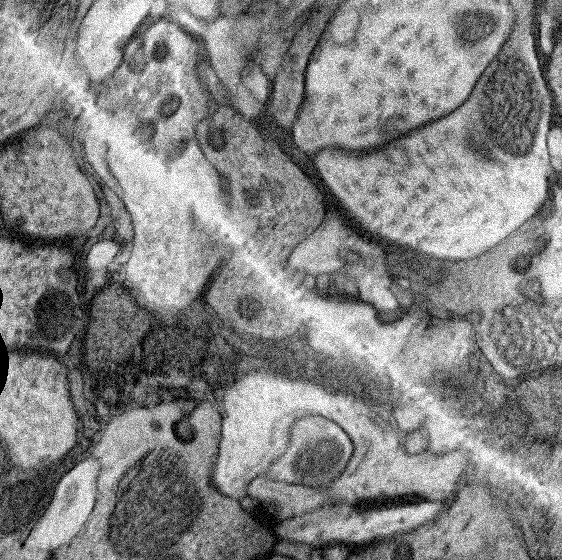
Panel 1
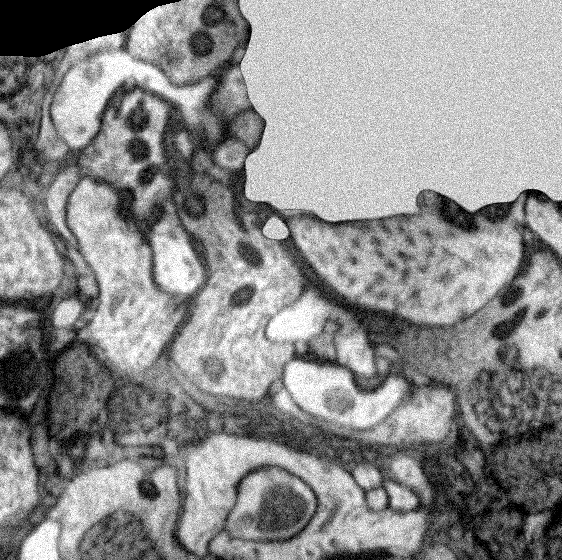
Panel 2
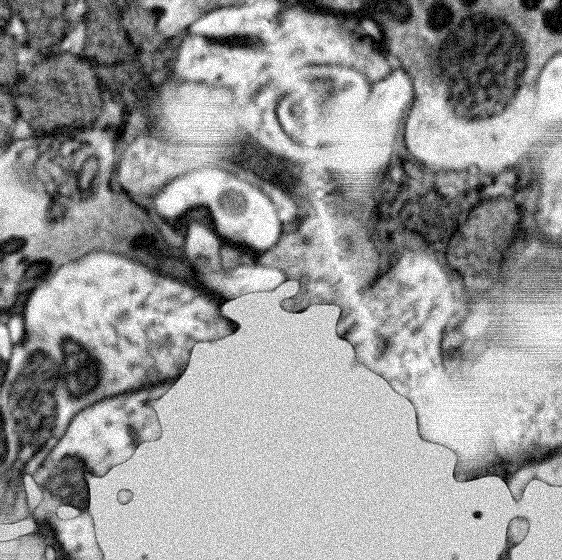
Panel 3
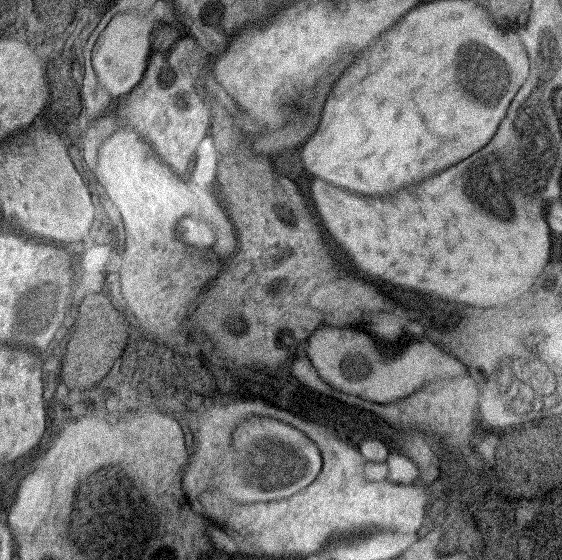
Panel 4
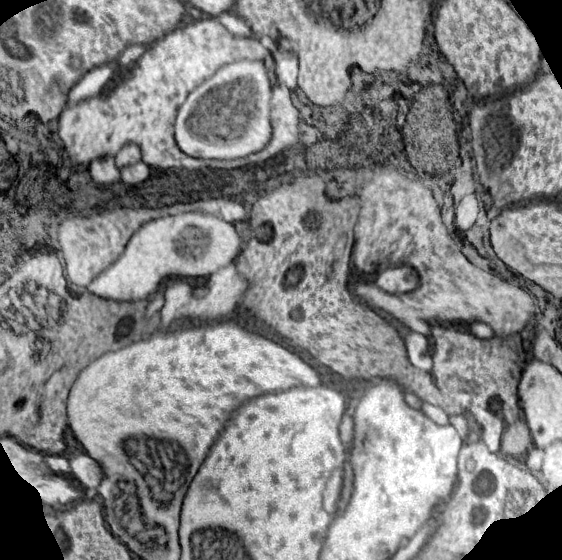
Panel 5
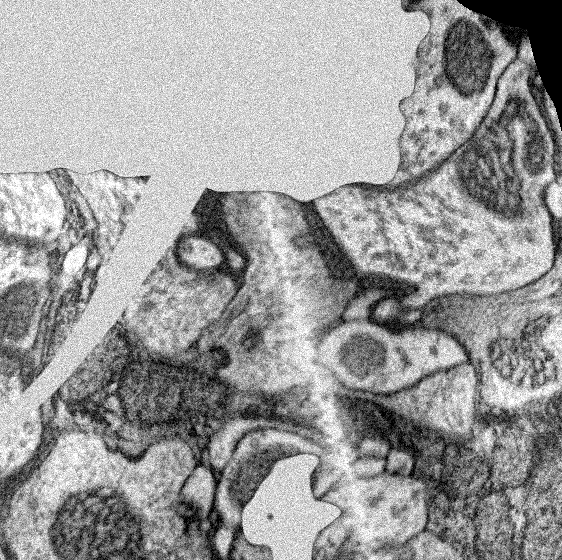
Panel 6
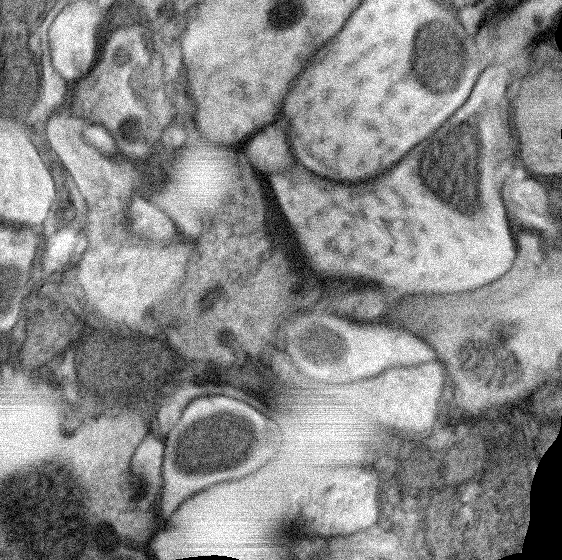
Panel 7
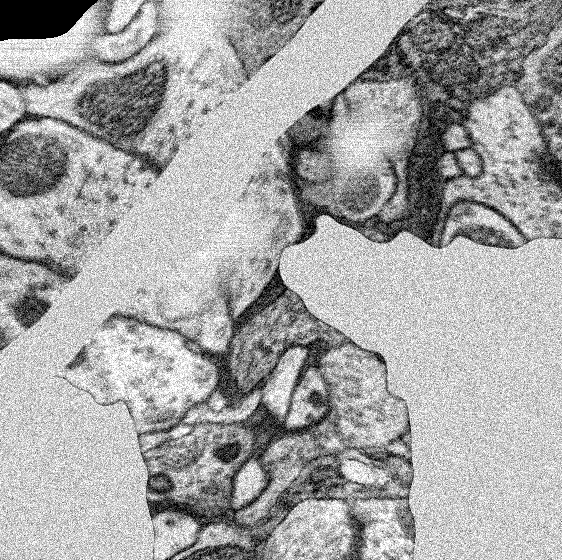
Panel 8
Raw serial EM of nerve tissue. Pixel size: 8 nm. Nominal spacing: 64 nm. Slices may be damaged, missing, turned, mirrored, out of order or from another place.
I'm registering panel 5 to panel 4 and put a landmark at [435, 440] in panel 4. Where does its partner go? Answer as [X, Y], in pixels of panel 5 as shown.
[86, 214]

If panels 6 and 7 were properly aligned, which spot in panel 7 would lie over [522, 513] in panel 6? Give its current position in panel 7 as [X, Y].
[475, 509]

